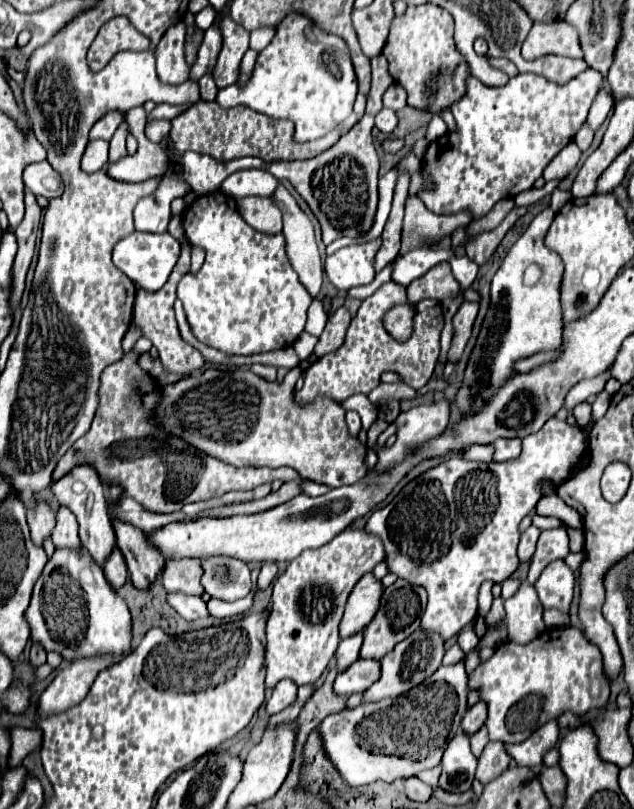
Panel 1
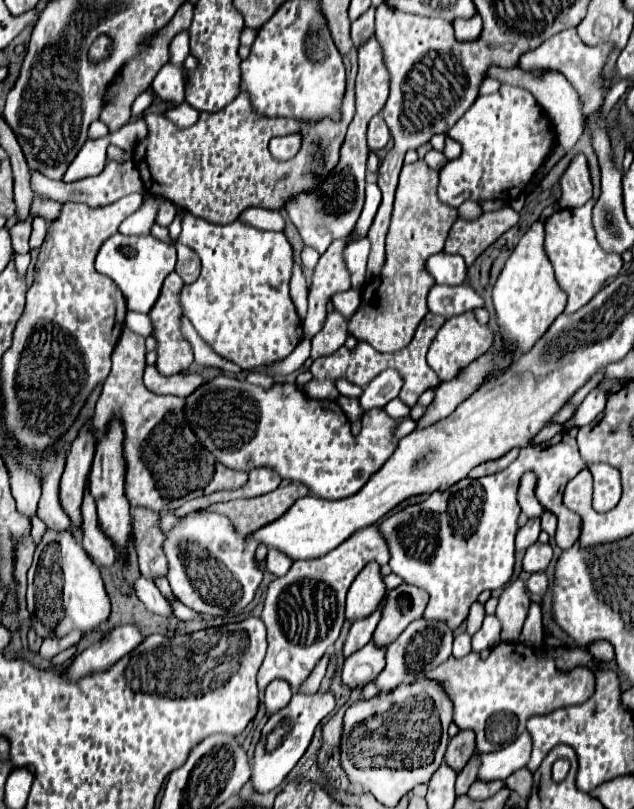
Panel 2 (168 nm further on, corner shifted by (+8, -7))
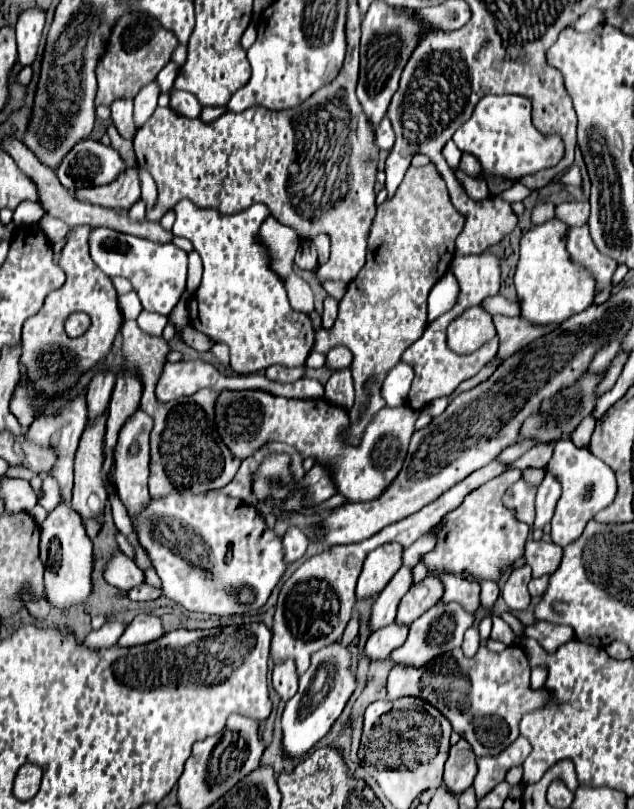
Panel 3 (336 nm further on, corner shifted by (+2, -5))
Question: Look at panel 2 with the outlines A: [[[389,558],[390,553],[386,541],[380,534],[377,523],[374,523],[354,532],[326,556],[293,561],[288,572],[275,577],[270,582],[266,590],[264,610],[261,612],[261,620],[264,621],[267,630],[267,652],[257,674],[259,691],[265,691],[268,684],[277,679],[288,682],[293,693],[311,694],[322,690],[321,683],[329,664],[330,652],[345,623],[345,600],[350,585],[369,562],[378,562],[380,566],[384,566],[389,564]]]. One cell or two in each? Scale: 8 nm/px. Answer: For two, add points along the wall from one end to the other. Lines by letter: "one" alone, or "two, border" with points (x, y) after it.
A: two, border (329, 654), (327, 653), (314, 666), (299, 686), (299, 692)

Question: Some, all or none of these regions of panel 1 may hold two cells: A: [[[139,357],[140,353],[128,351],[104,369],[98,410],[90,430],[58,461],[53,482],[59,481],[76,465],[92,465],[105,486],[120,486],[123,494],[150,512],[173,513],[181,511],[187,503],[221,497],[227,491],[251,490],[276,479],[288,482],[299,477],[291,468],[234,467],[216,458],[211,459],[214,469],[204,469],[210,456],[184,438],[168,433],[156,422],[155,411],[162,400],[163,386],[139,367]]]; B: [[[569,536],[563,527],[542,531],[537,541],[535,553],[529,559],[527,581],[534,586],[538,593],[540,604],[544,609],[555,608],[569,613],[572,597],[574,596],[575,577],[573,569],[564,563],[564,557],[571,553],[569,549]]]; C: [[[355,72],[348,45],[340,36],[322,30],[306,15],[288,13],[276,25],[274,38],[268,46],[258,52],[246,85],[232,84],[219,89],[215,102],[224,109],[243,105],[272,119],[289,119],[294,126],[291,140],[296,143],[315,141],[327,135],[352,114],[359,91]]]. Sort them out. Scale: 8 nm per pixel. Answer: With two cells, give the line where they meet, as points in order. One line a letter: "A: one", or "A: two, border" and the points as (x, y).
A: one
B: two, border (562, 560), (559, 558), (552, 560), (541, 571), (534, 585)
C: one

